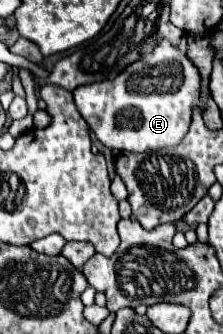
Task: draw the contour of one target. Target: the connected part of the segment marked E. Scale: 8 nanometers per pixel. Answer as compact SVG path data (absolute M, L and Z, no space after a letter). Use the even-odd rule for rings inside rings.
M159 41L151 53L127 65L115 81L77 87L73 97L89 129L105 147L133 153L179 145L189 131L193 109L203 111L199 69L167 41Z

